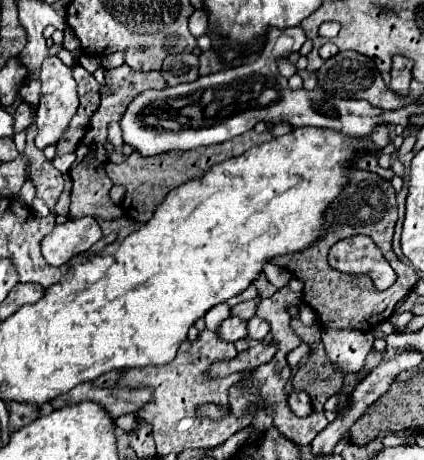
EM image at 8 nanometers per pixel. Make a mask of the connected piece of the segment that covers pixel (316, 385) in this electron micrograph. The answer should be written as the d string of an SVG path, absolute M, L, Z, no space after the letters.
M291 320L291 326L303 338L303 342L311 348L311 354L297 368L291 382L297 390L309 392L313 412L323 412L326 401L341 389L345 374L325 354L317 326L305 326L301 324L301 320Z

